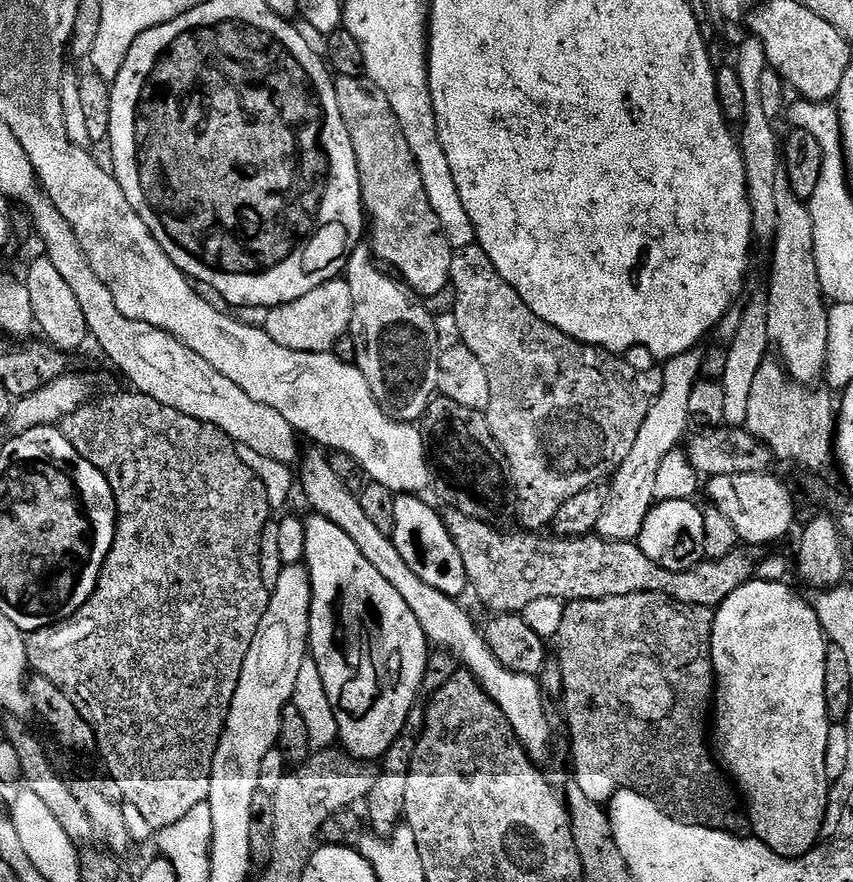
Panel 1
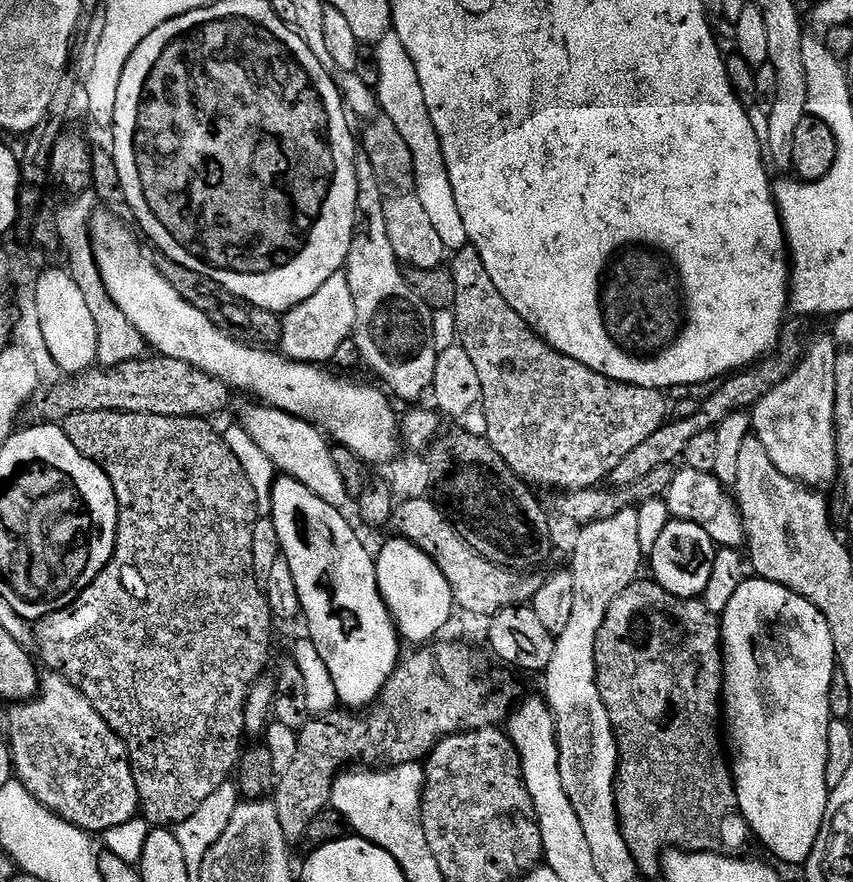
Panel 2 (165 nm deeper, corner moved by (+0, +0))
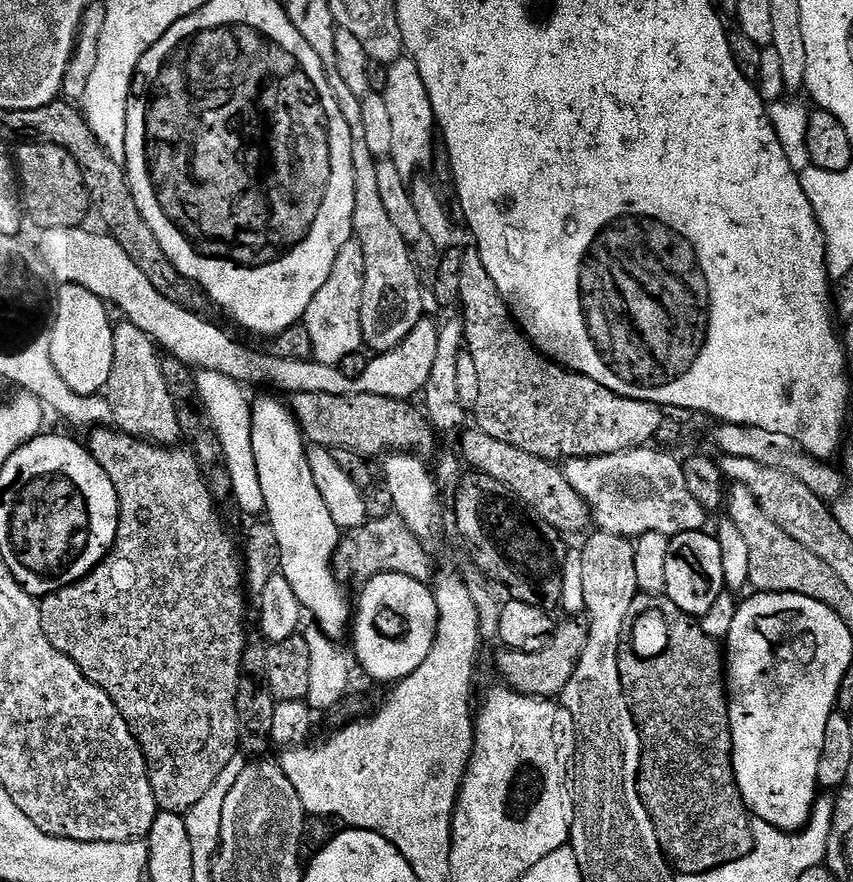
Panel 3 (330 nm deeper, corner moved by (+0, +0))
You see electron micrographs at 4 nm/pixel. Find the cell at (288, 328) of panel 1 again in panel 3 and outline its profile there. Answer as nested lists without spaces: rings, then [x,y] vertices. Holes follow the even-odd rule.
[[[350,239],[338,250],[334,270],[326,278],[322,290],[314,294],[303,318],[305,330],[310,334],[312,359],[323,364],[339,366],[342,358],[361,351],[365,347],[362,334],[362,294],[364,293],[364,255],[362,246]]]

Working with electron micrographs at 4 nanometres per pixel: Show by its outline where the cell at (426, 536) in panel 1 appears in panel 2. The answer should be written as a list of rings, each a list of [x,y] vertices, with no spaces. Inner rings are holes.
[[[391,538],[375,553],[376,577],[382,598],[396,624],[396,631],[412,646],[435,641],[454,613],[454,601],[446,574],[418,546],[408,540]]]

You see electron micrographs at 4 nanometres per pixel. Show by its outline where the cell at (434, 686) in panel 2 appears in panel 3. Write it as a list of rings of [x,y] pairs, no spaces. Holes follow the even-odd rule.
[[[564,618],[557,623],[552,632],[552,639],[542,650],[533,652],[501,651],[496,664],[504,675],[503,683],[523,696],[537,696],[539,700],[551,700],[563,697],[570,678],[574,678],[574,670],[582,658],[582,650],[586,650],[588,641],[588,621],[584,618]]]

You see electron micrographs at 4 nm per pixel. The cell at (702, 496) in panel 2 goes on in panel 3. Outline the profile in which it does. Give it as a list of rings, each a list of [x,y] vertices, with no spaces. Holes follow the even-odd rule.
[[[652,446],[631,448],[629,452],[619,452],[609,456],[586,456],[567,461],[563,465],[564,477],[578,490],[578,494],[587,502],[591,519],[595,527],[602,532],[618,534],[629,538],[638,538],[642,534],[657,532],[669,538],[683,532],[699,532],[705,527],[709,513],[686,490],[686,474],[683,463],[671,456],[671,451],[657,450]]]

